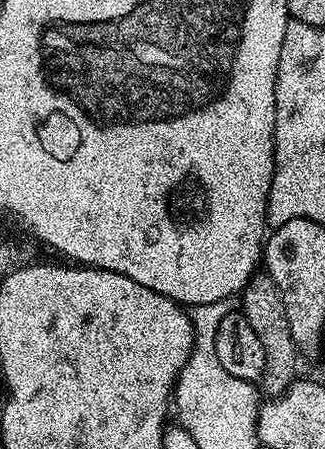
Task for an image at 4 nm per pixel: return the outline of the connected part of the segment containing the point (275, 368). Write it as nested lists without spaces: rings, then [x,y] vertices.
[[[255,273],[251,277],[246,290],[240,295],[240,313],[246,318],[248,325],[252,325],[256,337],[260,337],[260,345],[264,345],[264,373],[260,380],[261,390],[270,397],[283,395],[294,384],[294,380],[299,378],[298,357],[300,358],[300,350],[296,341],[293,340],[287,310],[284,309],[280,290],[270,275]]]

